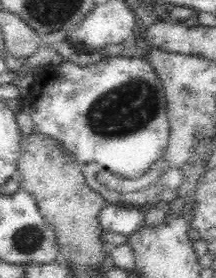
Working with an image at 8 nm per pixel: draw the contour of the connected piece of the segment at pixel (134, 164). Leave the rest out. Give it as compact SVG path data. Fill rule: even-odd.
M106 56L99 59L97 63L86 66L69 61L49 65L43 74L34 78L25 102L33 122L32 132L58 140L76 160L90 189L100 194L107 204L119 204L120 206L130 204L132 207L141 207L147 204L157 205L163 201L171 202L179 197L179 190L185 179L185 173L181 167L169 168L157 184L126 196L107 190L96 179L96 174L103 170L119 178L139 178L147 174L149 168L164 156L168 147L170 124L165 87L153 65L144 56Z

